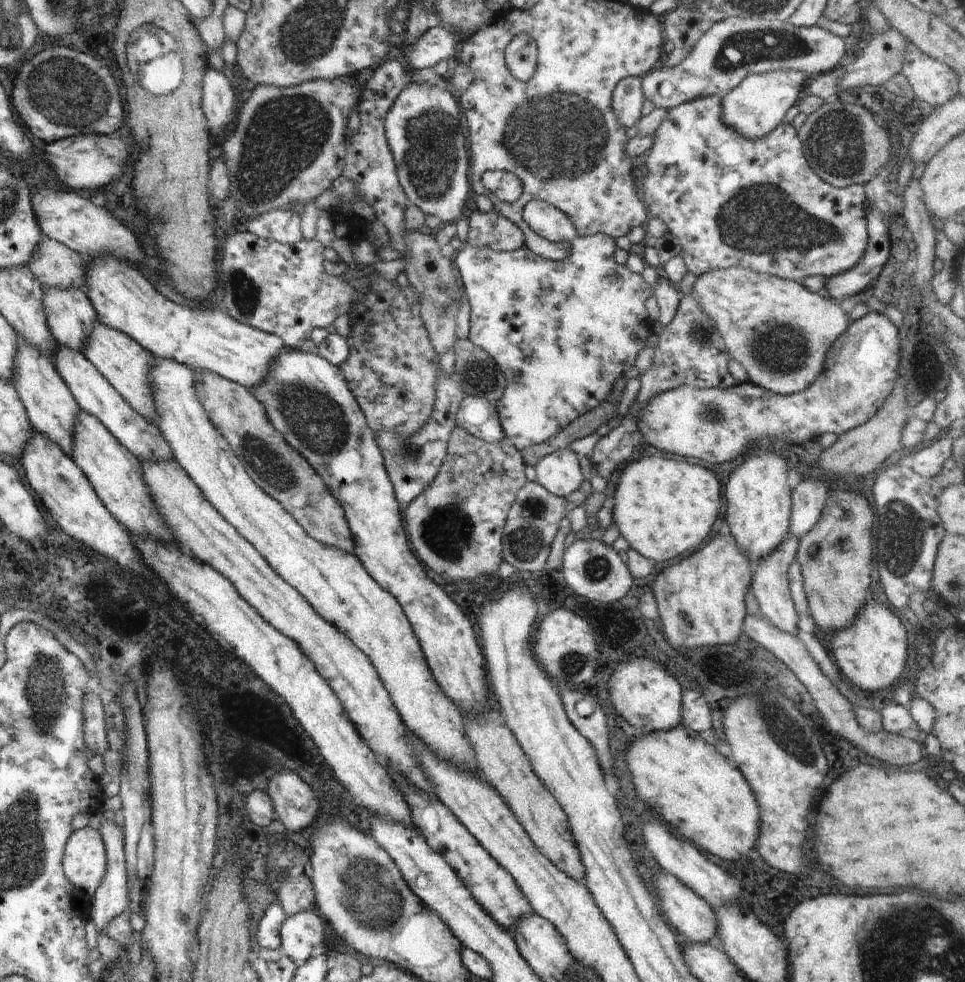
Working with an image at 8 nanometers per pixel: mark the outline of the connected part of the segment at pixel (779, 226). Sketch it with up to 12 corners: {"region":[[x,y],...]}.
{"region":[[668,109],[637,188],[688,270],[801,282],[869,242],[792,124]]}

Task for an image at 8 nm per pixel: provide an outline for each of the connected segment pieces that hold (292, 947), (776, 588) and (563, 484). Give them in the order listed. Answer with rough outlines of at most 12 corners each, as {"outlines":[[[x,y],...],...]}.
{"outlines":[[[313,911],[288,916],[284,957],[305,962],[324,948],[326,926]],[[782,540],[753,563],[751,587],[760,612],[797,636],[800,618],[788,566],[799,540]],[[569,448],[534,467],[538,484],[558,497],[585,481],[578,454]]]}

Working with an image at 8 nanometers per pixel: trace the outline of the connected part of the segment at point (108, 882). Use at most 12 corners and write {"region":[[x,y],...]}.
{"region":[[106,820],[106,876],[91,899],[90,920],[100,935],[129,909],[123,831]]}

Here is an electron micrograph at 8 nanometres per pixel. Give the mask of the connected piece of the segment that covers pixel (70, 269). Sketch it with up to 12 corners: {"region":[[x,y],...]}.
{"region":[[42,233],[28,264],[46,288],[84,289],[88,261]]}

